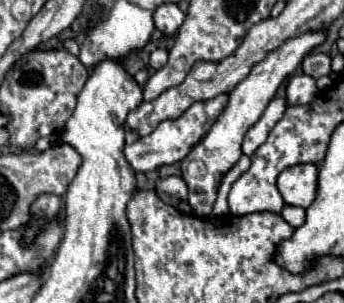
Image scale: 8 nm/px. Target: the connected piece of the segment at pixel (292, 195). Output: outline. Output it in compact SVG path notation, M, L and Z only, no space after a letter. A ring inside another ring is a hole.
M294 165L280 173L278 189L288 205L308 207L318 193L318 167L308 165Z

